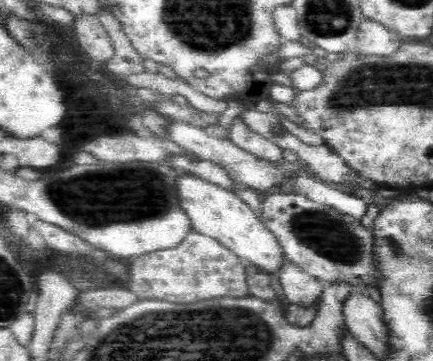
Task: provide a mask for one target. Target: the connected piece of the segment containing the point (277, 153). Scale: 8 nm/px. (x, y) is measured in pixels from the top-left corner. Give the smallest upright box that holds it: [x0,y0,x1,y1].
[227,116,283,161]

